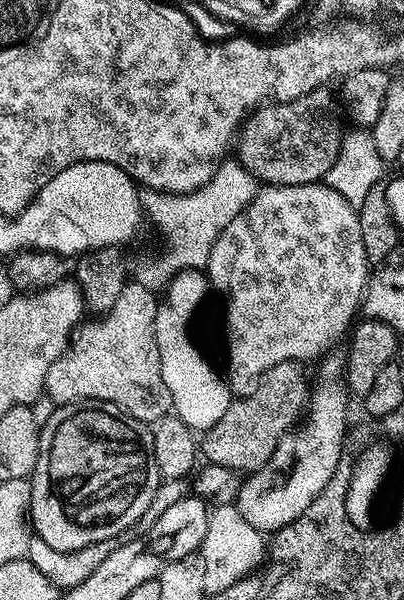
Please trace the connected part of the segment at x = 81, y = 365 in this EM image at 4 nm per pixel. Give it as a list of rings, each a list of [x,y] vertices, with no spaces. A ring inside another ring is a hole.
[[[127,282],[120,298],[116,298],[116,306],[111,312],[101,318],[94,318],[91,324],[79,323],[70,333],[70,343],[65,352],[48,370],[45,395],[54,399],[55,405],[76,404],[83,400],[103,400],[120,406],[137,420],[153,422],[171,415],[172,405],[170,391],[164,386],[164,374],[160,366],[160,350],[154,337],[156,314],[160,303],[159,297],[154,297],[155,289],[149,283],[134,284]]]

